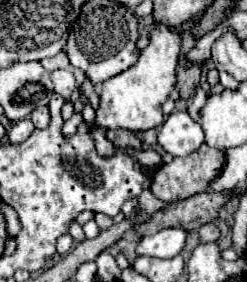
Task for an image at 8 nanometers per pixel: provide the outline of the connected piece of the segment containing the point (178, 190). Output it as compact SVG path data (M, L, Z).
M201 146L199 150L195 150L193 154L185 156L185 158L173 158L171 164L159 166L153 172L151 178L151 190L157 198L165 200L165 202L177 202L177 200L185 200L189 196L195 196L199 192L207 192L209 182L215 180L221 174L221 168L225 166L225 154L217 148L209 148L209 146Z

